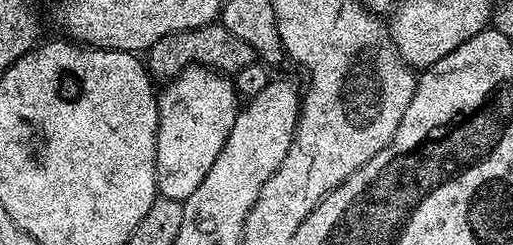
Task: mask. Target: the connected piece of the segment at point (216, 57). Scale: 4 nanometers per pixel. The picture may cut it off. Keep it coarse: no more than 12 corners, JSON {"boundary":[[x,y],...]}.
{"boundary":[[219,21],[170,33],[146,52],[156,81],[186,68],[232,77],[254,49]]}

